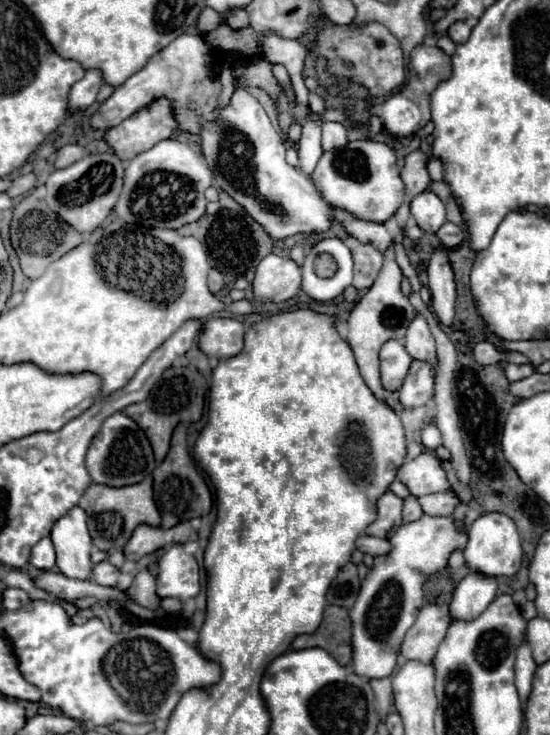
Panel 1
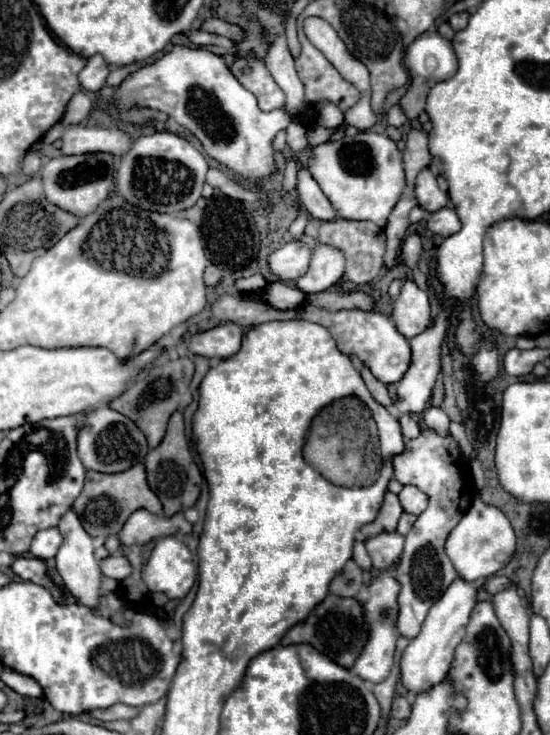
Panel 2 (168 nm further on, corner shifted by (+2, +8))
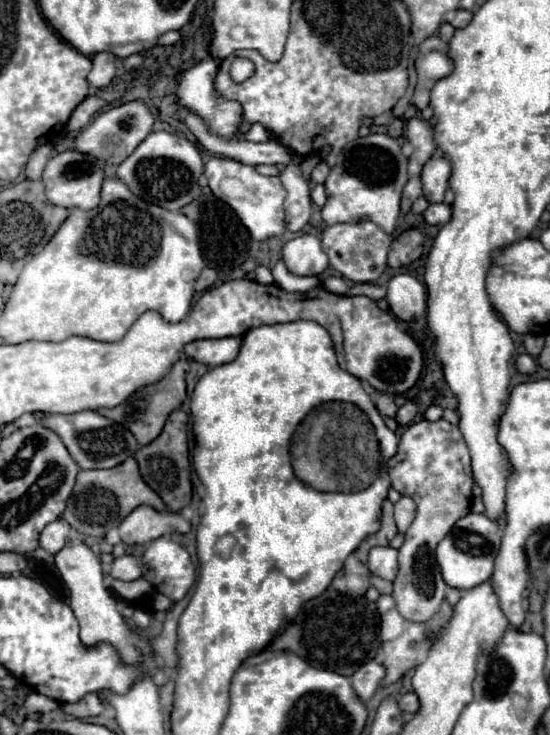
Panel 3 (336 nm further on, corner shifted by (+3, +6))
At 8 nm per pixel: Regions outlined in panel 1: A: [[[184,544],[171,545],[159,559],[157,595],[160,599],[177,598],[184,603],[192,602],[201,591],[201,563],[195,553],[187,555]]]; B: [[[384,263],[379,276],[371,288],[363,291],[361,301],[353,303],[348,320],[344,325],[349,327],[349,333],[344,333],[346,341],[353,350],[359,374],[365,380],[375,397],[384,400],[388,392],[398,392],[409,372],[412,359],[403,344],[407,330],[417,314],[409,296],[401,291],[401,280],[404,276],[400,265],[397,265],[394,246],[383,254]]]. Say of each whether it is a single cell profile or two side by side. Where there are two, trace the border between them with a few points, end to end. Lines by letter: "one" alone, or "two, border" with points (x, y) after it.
A: one
B: two, border (402, 343), (399, 340), (387, 340), (380, 347), (378, 353), (380, 382), (387, 392)

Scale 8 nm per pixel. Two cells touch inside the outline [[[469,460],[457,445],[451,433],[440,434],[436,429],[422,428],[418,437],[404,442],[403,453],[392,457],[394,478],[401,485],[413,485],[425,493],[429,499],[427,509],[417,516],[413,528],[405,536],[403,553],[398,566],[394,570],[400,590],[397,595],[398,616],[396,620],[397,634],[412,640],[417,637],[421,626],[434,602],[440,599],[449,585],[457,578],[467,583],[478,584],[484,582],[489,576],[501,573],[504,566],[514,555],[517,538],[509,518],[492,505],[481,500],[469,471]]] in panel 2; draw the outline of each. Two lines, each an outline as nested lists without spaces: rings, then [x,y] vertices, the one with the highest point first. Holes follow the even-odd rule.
[[[424,427],[418,437],[404,442],[403,453],[392,457],[395,480],[403,486],[417,487],[429,499],[427,509],[417,516],[413,528],[405,536],[401,560],[394,570],[394,577],[400,585],[396,630],[397,634],[409,640],[419,634],[434,602],[459,578],[453,563],[445,554],[444,546],[450,530],[465,515],[474,496],[478,494],[471,479],[468,461],[451,433],[440,434],[436,429]]]
[[[477,494],[465,515],[461,517],[457,525],[454,525],[453,530],[450,530],[444,547],[445,554],[453,563],[459,578],[467,583],[478,584],[504,570],[504,566],[514,555],[516,541],[509,518],[499,509],[485,504]]]

